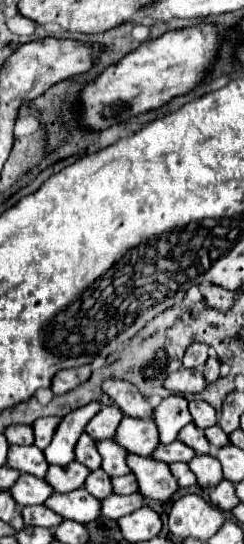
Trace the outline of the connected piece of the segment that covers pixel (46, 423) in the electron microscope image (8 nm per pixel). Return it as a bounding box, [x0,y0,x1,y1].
[33,417,59,449]

